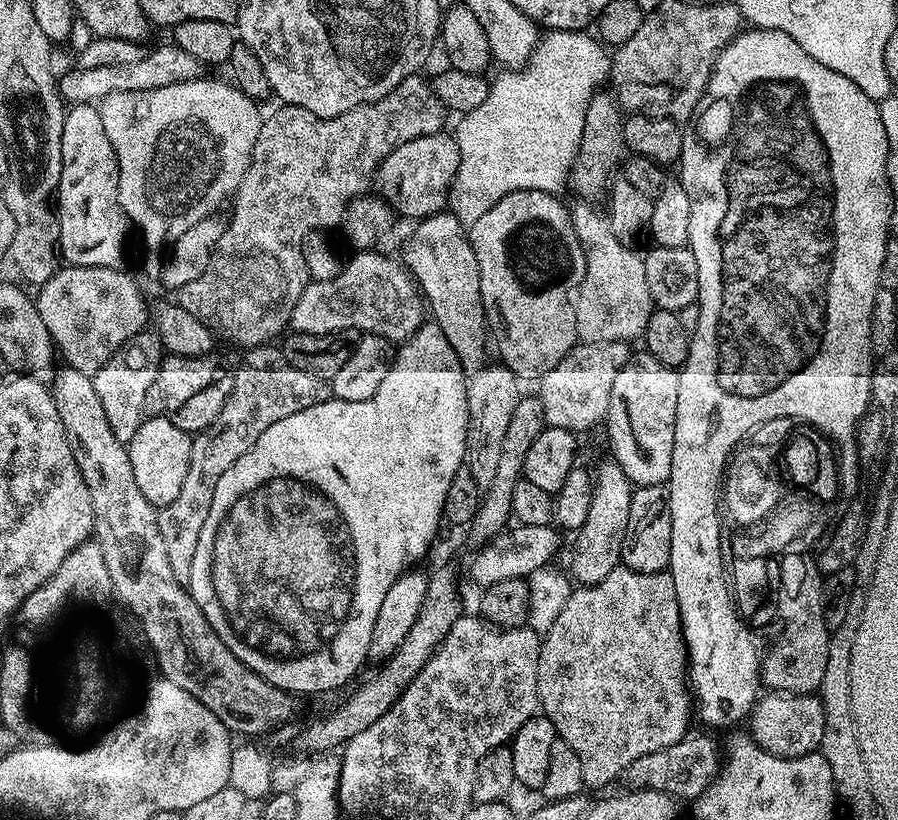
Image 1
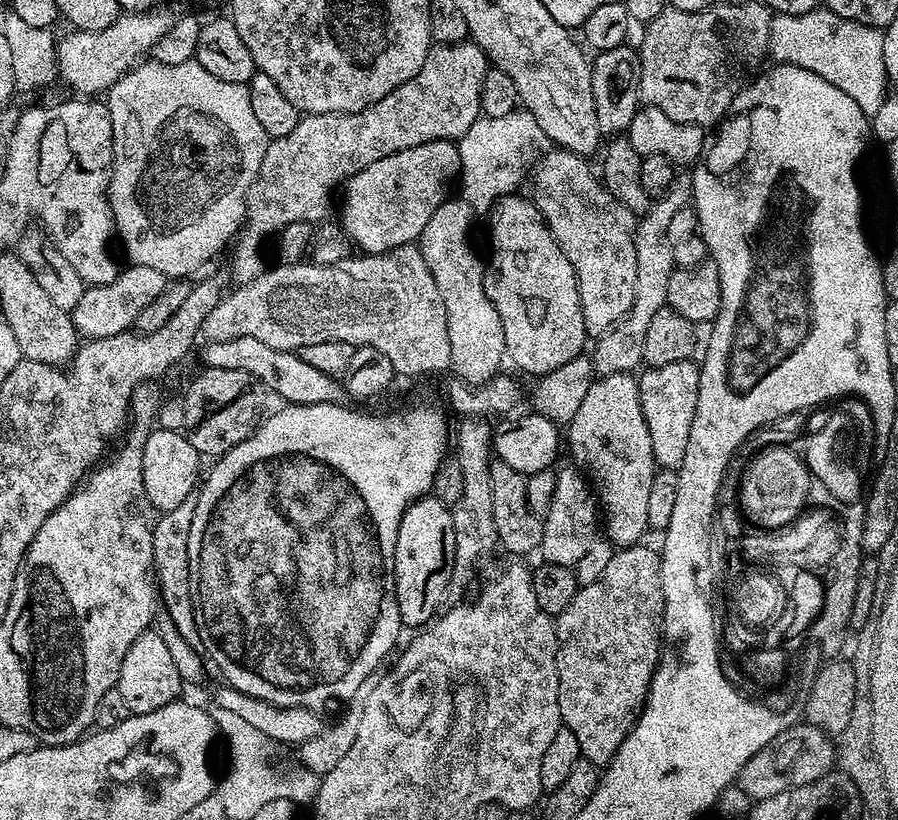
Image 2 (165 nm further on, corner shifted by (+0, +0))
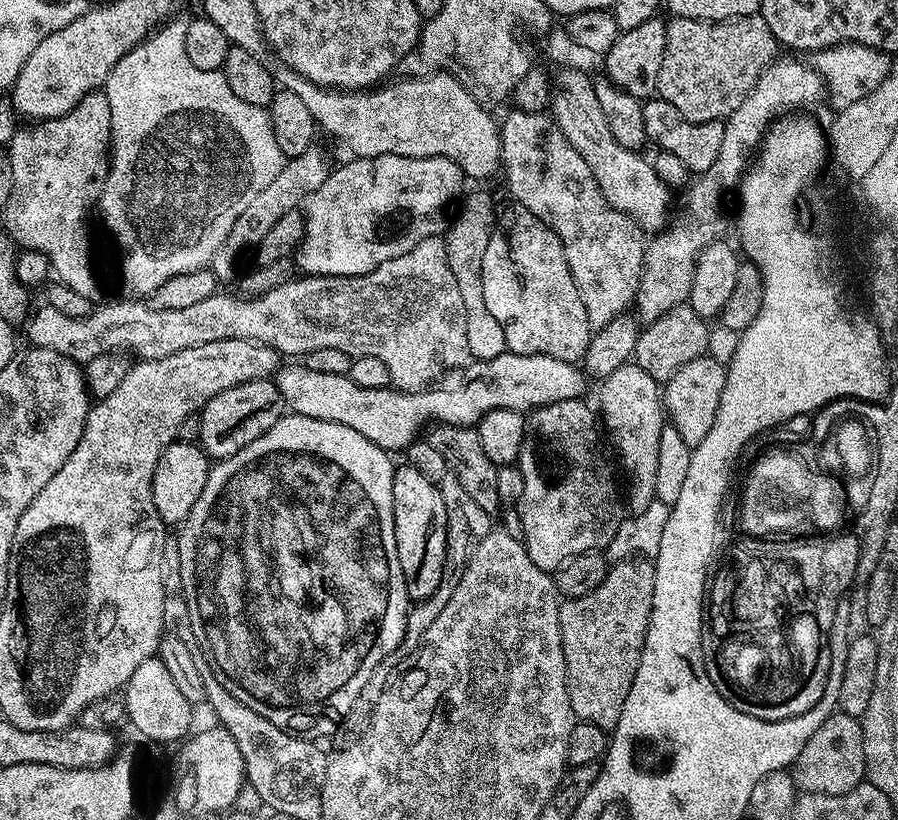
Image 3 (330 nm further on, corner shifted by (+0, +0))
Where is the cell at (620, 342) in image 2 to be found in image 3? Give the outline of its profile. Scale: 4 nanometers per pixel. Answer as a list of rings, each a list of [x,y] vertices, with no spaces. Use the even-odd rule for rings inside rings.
[[[777,58],[758,78],[754,90],[746,94],[742,106],[738,106],[738,110],[734,110],[724,120],[722,146],[719,147],[718,156],[711,163],[710,170],[699,173],[691,181],[687,189],[688,204],[681,206],[680,213],[678,208],[674,219],[663,232],[655,233],[647,241],[644,249],[644,273],[640,276],[634,301],[634,312],[641,325],[654,322],[659,316],[666,314],[666,310],[687,301],[690,286],[694,282],[696,259],[707,244],[721,239],[727,228],[729,231],[729,217],[728,220],[724,217],[724,199],[731,188],[733,191],[739,185],[750,157],[761,147],[769,124],[797,110],[812,110],[808,108],[814,107],[819,102],[820,95],[823,97],[825,92],[826,81],[818,75],[811,63]]]

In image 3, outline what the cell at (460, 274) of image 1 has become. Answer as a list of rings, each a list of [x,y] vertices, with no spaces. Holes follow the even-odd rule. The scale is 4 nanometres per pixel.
[[[472,192],[465,198],[460,213],[447,225],[443,237],[448,265],[454,273],[454,282],[458,282],[458,290],[462,293],[462,306],[466,306],[466,346],[472,360],[498,358],[498,354],[508,351],[506,334],[502,334],[502,326],[498,326],[494,314],[490,314],[486,306],[486,298],[482,298],[482,254],[486,254],[497,215],[498,207],[490,193]]]

